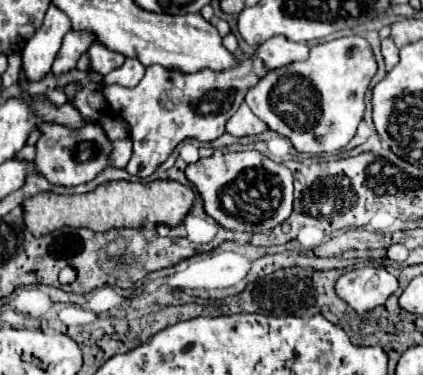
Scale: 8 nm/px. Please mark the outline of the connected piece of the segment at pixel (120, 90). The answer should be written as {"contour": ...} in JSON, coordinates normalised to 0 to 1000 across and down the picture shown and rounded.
{"contour":[[[589,147],[560,157],[556,179],[527,189],[475,184],[466,195],[428,195],[418,184],[390,184],[357,173],[343,189],[333,221],[314,237],[286,227],[248,232],[248,264],[262,296],[310,333],[314,419],[300,435],[310,467],[352,472],[404,403],[447,365],[470,376],[504,376],[532,355],[532,328],[565,291],[589,232],[598,232],[631,195],[631,173],[608,152]]]}

